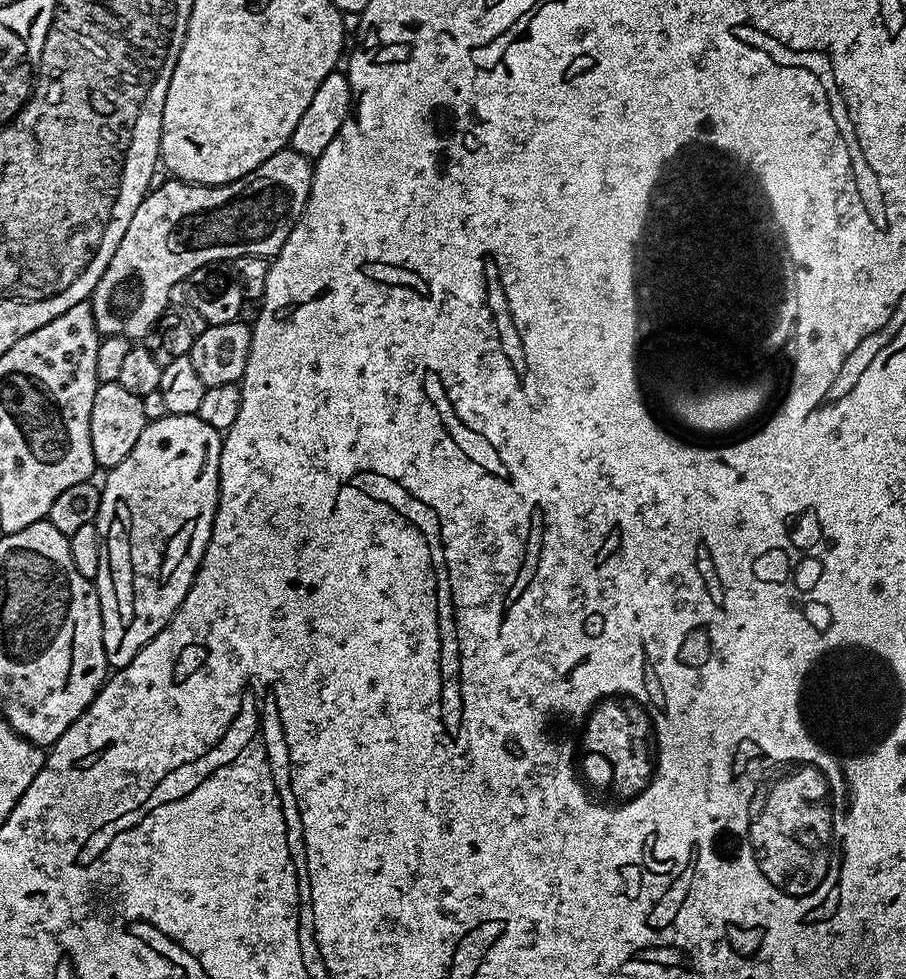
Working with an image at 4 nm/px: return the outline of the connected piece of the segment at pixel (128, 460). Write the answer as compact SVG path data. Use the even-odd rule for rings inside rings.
M166 415L157 420L149 420L147 429L141 434L140 440L134 442L134 450L131 456L127 456L124 459L123 464L119 464L115 470L109 471L108 476L108 489L105 487L100 493L100 509L96 515L96 529L100 535L100 561L98 562L98 574L95 578L96 593L100 596L100 613L102 614L102 642L104 643L104 649L108 655L108 663L113 669L124 668L126 665L135 658L139 652L153 640L165 626L172 621L172 615L180 608L180 603L186 598L186 594L190 590L190 586L194 582L196 572L200 568L200 560L204 557L204 546L208 542L208 532L206 530L211 529L214 518L216 517L216 507L218 506L218 498L220 497L220 455L222 454L222 446L224 441L222 439L222 433L218 430L214 430L214 426L206 426L206 422L202 422L202 418L198 415L194 416L174 416Z

